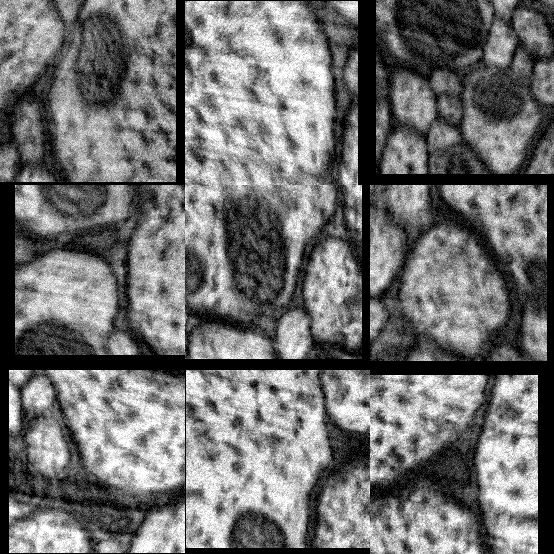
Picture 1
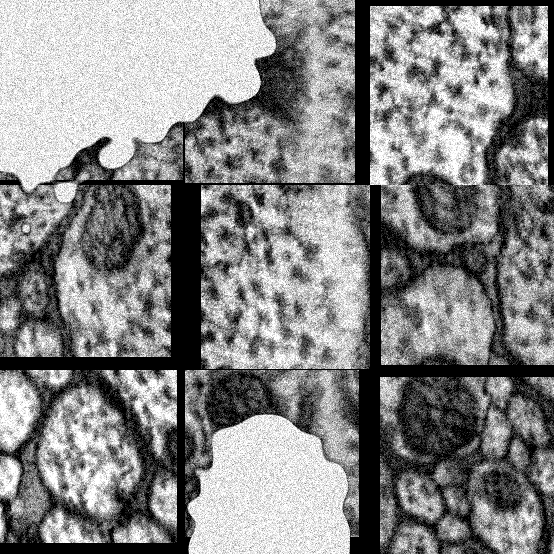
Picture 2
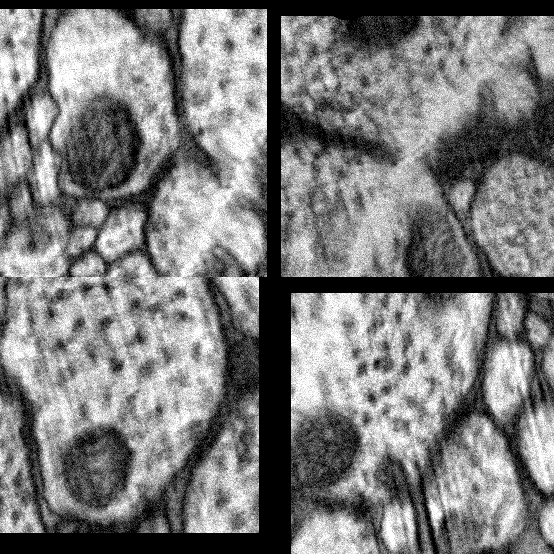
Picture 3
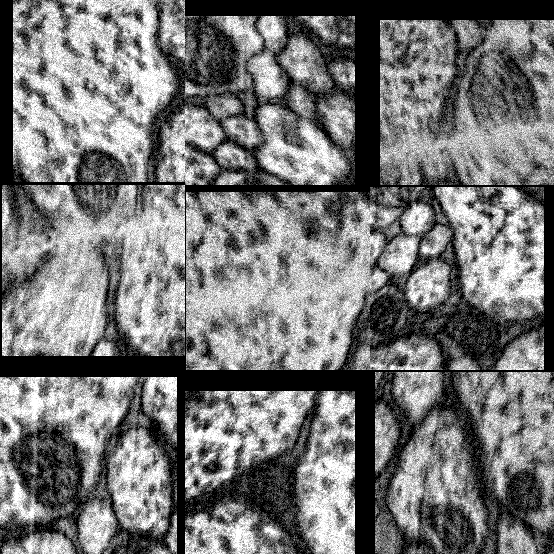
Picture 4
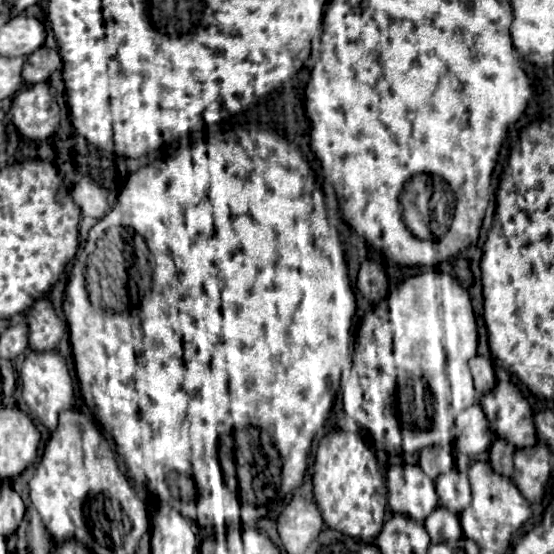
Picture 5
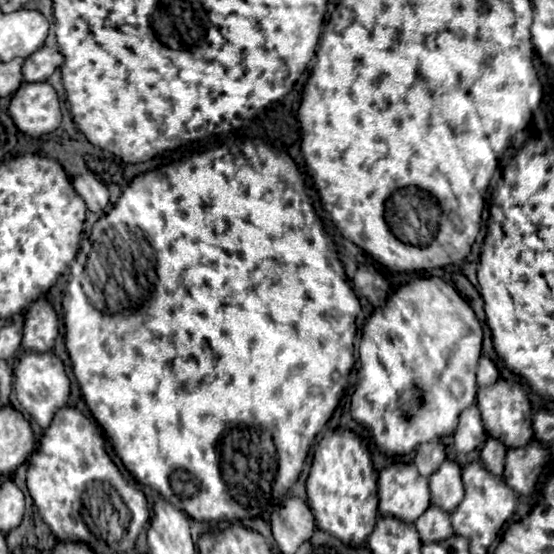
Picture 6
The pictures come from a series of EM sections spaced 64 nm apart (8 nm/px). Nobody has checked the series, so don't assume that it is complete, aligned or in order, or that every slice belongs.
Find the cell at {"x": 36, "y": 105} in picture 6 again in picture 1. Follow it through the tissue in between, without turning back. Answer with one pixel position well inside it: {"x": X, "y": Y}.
{"x": 46, "y": 448}

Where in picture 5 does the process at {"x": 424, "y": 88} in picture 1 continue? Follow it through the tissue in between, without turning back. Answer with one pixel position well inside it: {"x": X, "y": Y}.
{"x": 409, "y": 493}

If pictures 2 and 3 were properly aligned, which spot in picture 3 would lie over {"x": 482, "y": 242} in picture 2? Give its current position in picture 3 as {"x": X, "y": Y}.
{"x": 59, "y": 508}

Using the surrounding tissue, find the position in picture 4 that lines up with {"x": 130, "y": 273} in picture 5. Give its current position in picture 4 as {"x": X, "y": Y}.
{"x": 512, "y": 106}

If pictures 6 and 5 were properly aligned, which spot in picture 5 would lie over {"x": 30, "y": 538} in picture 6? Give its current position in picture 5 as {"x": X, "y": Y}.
{"x": 28, "y": 548}

